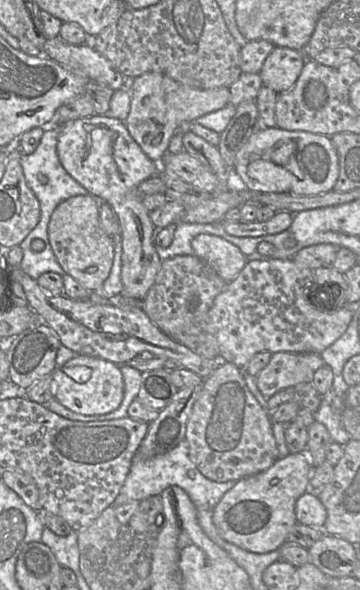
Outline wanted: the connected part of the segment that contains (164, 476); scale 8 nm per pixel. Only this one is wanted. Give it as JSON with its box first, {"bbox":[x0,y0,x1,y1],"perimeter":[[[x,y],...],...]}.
{"bbox":[111,439,236,545],"perimeter":[[[184,439],[165,454],[149,459],[140,459],[134,456],[129,473],[111,506],[116,508],[132,500],[142,501],[148,497],[160,495],[167,487],[179,486],[188,494],[195,505],[200,527],[208,538],[217,545],[219,541],[224,541],[224,539],[213,523],[213,512],[223,495],[233,488],[235,484],[236,481],[233,480],[216,482],[206,478],[191,460],[189,443]]]}

